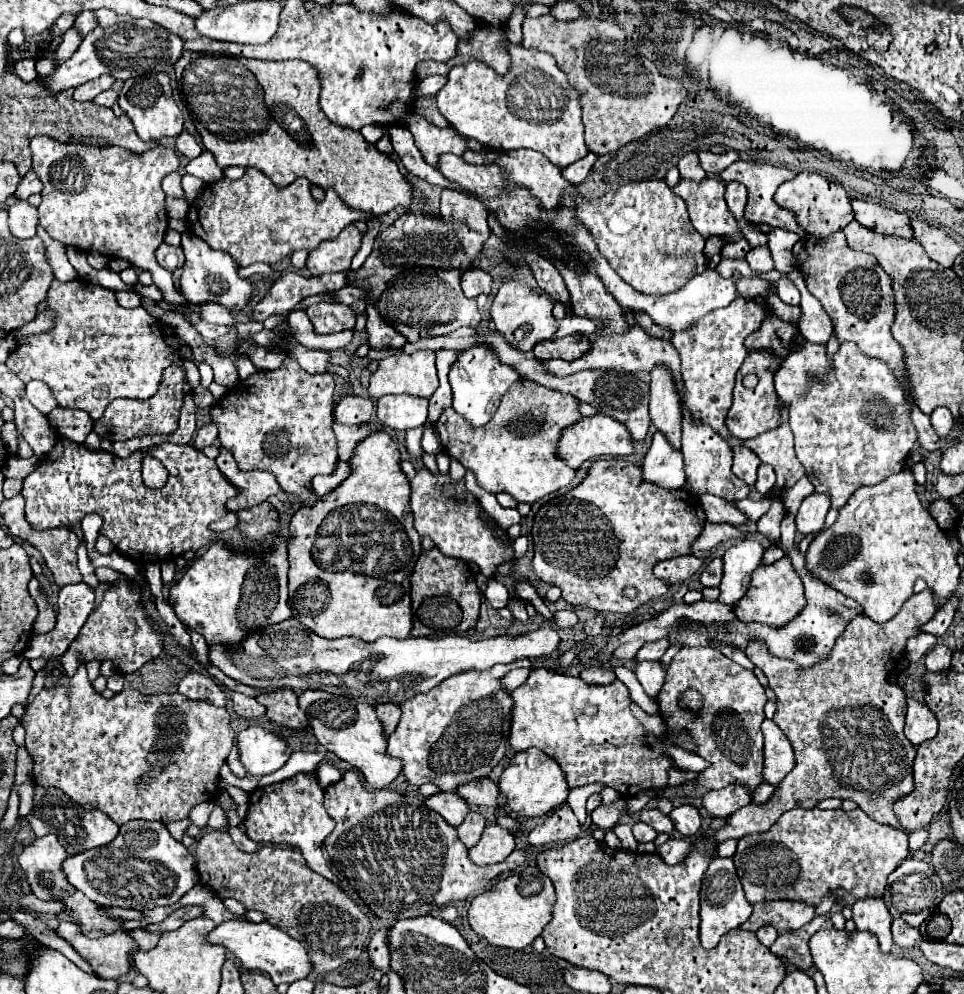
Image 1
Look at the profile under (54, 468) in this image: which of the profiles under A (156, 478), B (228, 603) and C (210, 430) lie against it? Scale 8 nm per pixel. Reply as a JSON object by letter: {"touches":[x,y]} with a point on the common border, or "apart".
{"A":{"touches":[159,463]},"B":{"touches":[208,545]},"C":{"touches":[195,446]}}

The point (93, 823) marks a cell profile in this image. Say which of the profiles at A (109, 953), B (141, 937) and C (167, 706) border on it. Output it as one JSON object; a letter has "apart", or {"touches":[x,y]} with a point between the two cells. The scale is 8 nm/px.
{"A":"apart","B":"apart","C":{"touches":[77,802]}}

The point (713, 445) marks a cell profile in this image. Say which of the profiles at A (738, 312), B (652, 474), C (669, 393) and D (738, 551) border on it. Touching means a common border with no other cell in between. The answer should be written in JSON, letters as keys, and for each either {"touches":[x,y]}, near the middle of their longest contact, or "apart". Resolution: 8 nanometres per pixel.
{"A":{"touches":[701,421]},"B":{"touches":[683,467]},"C":{"touches":[681,422]},"D":"apart"}

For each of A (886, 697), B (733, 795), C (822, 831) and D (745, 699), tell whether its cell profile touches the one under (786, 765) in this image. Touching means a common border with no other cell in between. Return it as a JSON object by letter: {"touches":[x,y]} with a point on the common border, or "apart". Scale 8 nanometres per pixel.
{"A":{"touches":[792,750]},"B":"apart","C":"apart","D":{"touches":[763,749]}}

